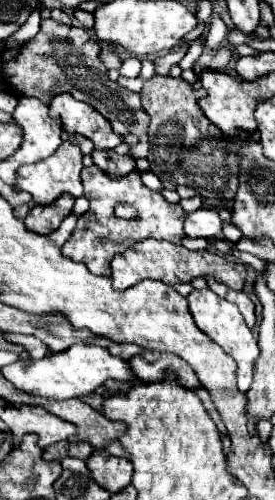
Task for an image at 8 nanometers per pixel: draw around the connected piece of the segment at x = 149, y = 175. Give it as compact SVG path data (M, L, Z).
M147 169L147 171L141 171L139 175L141 175L143 183L145 183L149 189L153 189L153 191L159 191L159 189L163 189L163 183L159 181L159 177L157 177L157 175L155 175L151 169Z

